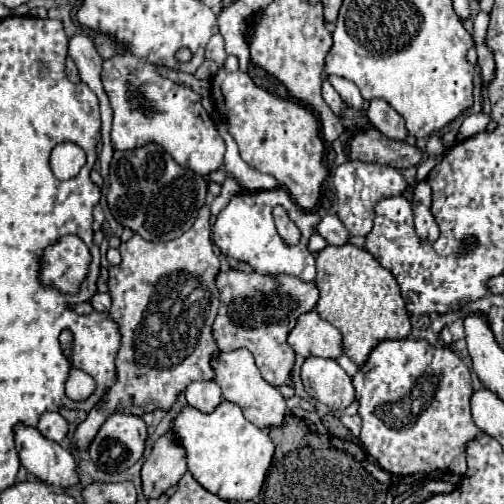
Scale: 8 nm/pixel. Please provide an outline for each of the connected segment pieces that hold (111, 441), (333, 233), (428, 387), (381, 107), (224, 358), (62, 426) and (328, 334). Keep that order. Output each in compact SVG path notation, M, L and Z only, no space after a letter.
M114 413L106 419L106 423L100 427L98 435L94 437L88 453L90 459L94 461L94 465L100 471L106 473L120 473L130 469L142 455L146 449L146 439L148 439L148 427L142 421L140 415L128 415L128 413Z
M324 215L316 225L316 233L320 233L332 245L342 245L348 241L348 231L336 215Z
M384 339L368 355L366 363L358 367L352 377L356 387L358 415L362 417L360 441L368 455L372 455L382 469L392 475L406 473L430 473L430 471L450 471L456 475L466 473L466 445L482 435L470 415L470 397L474 393L468 367L462 363L460 355L448 347L434 347L426 339Z
M376 99L370 103L370 123L374 127L380 129L382 135L386 135L388 139L406 139L406 127L404 127L404 119L382 99Z
M236 349L236 351L230 351L230 353L212 355L210 367L216 373L214 381L220 385L222 397L226 401L236 403L242 409L242 413L244 413L244 417L248 421L252 421L260 429L282 425L284 415L288 411L286 399L282 397L282 393L274 385L264 381L264 377L260 375L260 371L258 371L258 367L254 363L254 357L252 357L252 353L248 349Z
M56 411L42 413L42 417L40 417L40 421L38 421L36 427L38 427L38 431L44 437L48 437L50 441L56 441L56 443L60 443L68 435L68 423L66 423L66 419L60 413L56 413Z
M308 311L298 317L296 327L288 335L288 345L302 357L336 359L344 351L340 331L324 321L316 311Z

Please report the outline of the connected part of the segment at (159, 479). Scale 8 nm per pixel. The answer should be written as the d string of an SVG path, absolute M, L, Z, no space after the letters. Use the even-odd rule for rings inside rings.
M172 433L162 435L142 467L142 491L146 499L158 499L186 473L186 453L174 443Z

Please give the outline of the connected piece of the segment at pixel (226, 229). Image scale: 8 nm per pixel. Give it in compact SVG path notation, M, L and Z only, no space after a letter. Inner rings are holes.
M284 187L272 189L272 191L258 191L258 195L242 193L240 197L232 197L230 203L216 217L216 223L212 229L212 241L224 255L246 261L256 273L262 273L262 275L286 273L286 275L294 275L302 281L312 281L316 275L316 259L308 251L308 239L314 233L314 223L318 223L318 219L320 219L320 215L316 211L300 209ZM276 205L282 205L288 211L288 217L300 229L298 245L286 245L278 237L278 231L276 231L276 225L272 219L272 209Z

